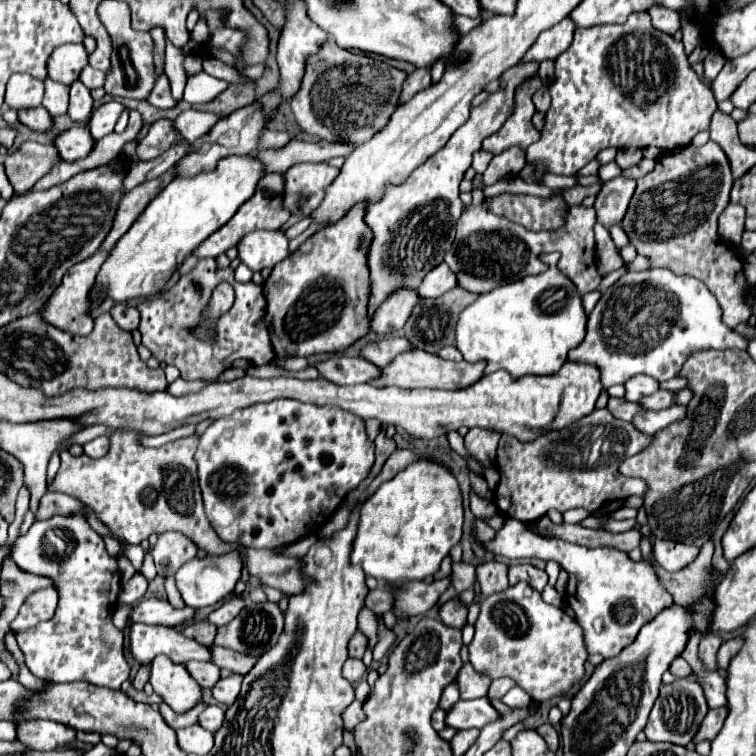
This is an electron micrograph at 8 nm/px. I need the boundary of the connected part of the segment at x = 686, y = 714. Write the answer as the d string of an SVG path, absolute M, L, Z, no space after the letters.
M677 679L671 685L661 687L659 699L655 701L655 707L645 725L645 735L649 741L669 741L675 745L689 745L695 739L707 711L709 707L701 685L689 679Z

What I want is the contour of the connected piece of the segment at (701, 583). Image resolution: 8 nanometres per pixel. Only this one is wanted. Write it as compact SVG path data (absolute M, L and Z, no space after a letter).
M709 541L701 547L699 557L677 573L669 573L669 571L655 567L655 573L659 575L659 579L667 587L667 591L673 595L677 605L683 605L689 609L699 605L701 599L707 597L709 589L713 589L723 579L724 573L715 575L711 571L712 555L713 543Z

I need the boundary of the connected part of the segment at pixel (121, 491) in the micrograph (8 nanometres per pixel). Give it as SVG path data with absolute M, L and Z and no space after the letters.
M113 429L109 433L109 439L111 439L111 447L107 451L107 455L101 459L91 459L85 453L81 457L73 457L69 451L63 451L61 453L61 467L59 467L57 477L55 477L49 491L59 491L59 493L67 493L71 497L81 499L85 505L89 505L95 511L95 515L117 537L125 539L127 543L141 543L143 539L149 539L153 533L161 535L165 531L181 531L181 533L189 535L197 543L199 549L207 551L207 555L221 555L221 553L227 553L235 547L239 547L241 555L243 555L241 545L225 543L215 535L215 531L205 515L203 499L201 499L201 491L199 491L197 463L195 463L195 451L199 445L197 435L165 443L163 447L157 447L157 449L143 447L139 443L143 439L143 435L139 431L131 431L131 429Z

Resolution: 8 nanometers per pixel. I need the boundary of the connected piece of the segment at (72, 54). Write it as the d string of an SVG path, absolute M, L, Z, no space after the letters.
M83 43L57 47L47 63L49 79L71 85L75 79L79 79L79 71L83 71L83 67L89 65L87 59L89 59L89 51L85 49Z

